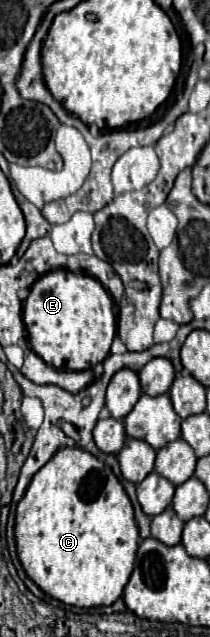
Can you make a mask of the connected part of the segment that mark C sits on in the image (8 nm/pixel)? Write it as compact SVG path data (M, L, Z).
M60 449L32 479L26 495L16 509L16 545L18 557L26 575L50 597L82 609L112 605L122 597L122 591L134 569L138 549L138 525L134 521L132 503L112 473L102 461L82 449Z

